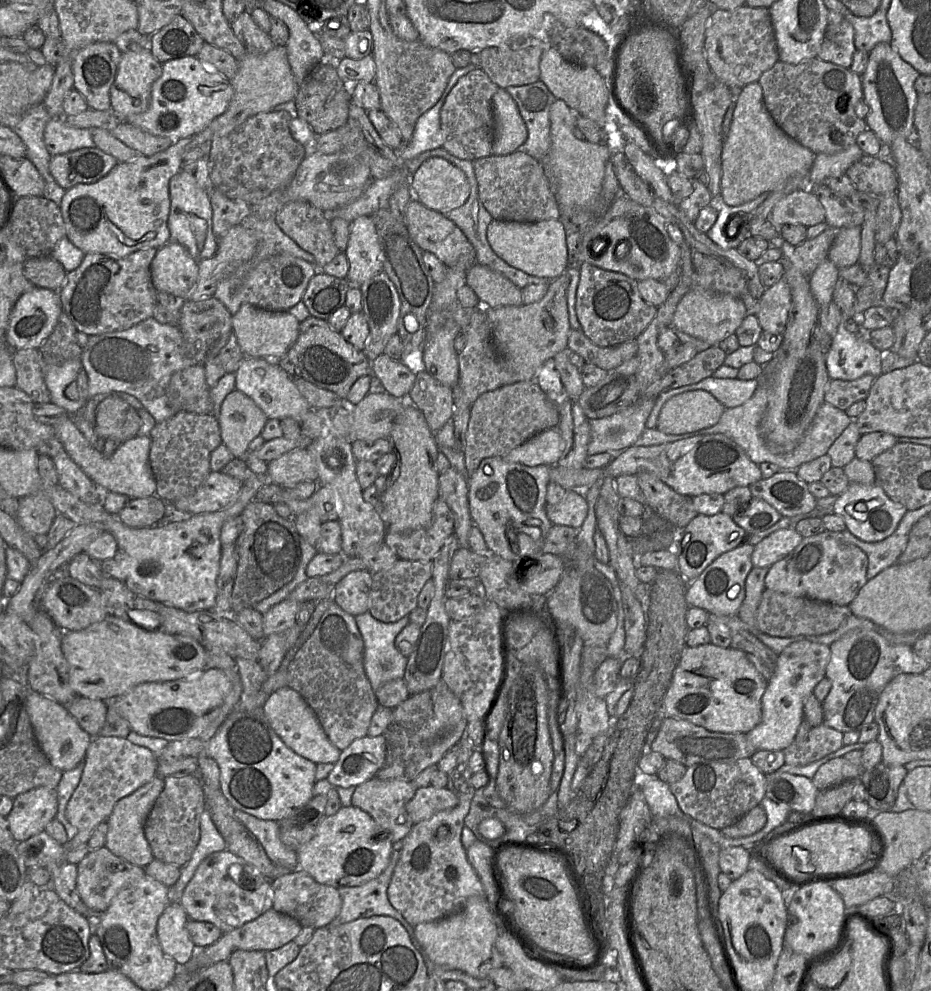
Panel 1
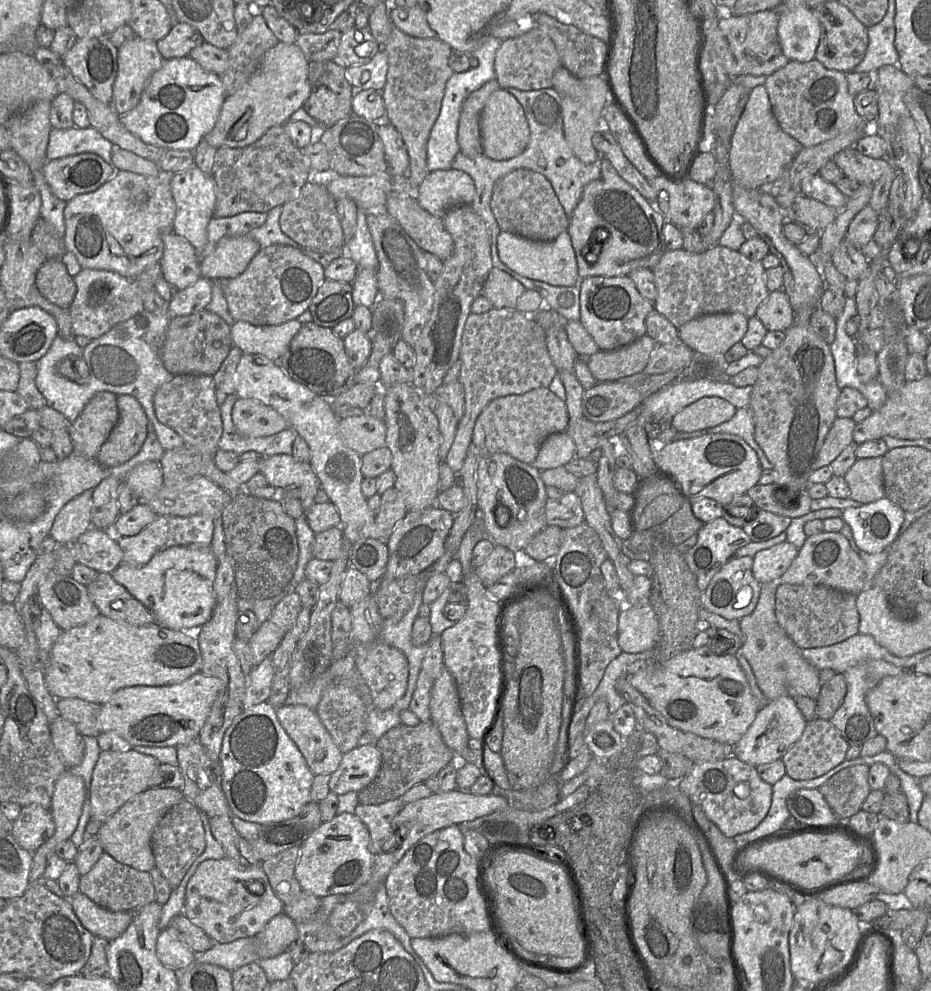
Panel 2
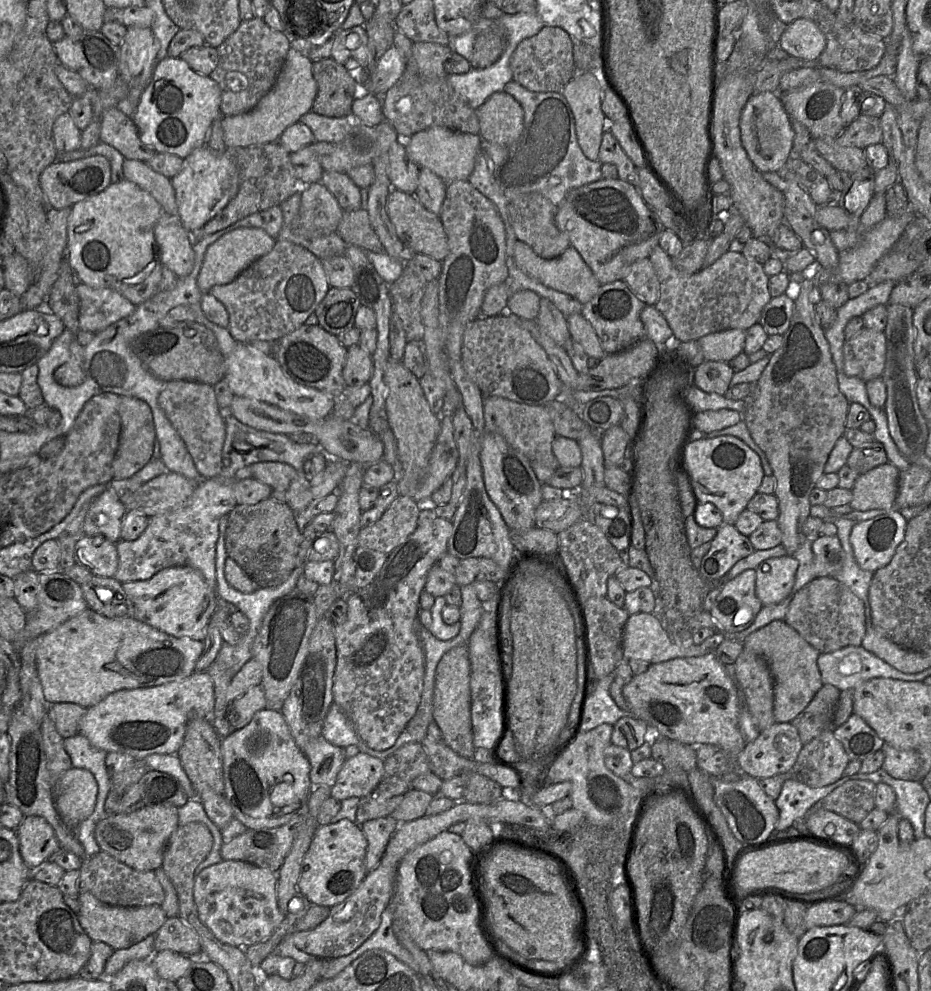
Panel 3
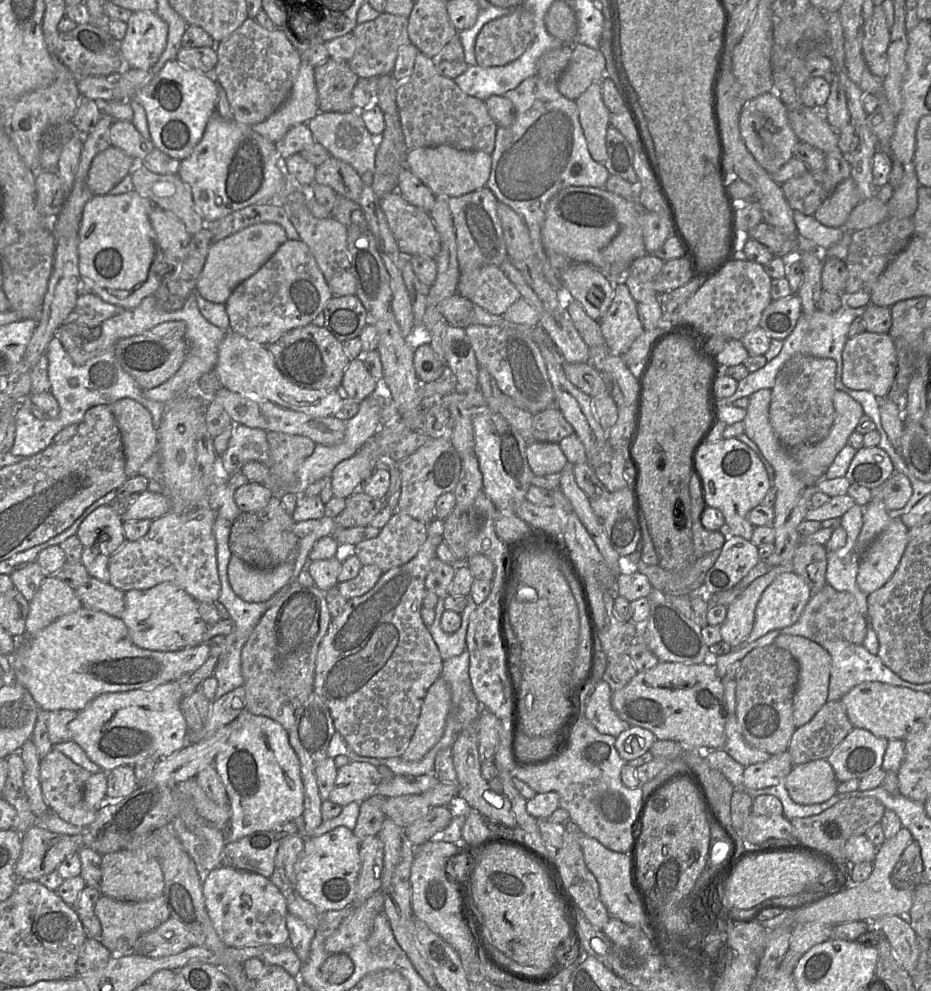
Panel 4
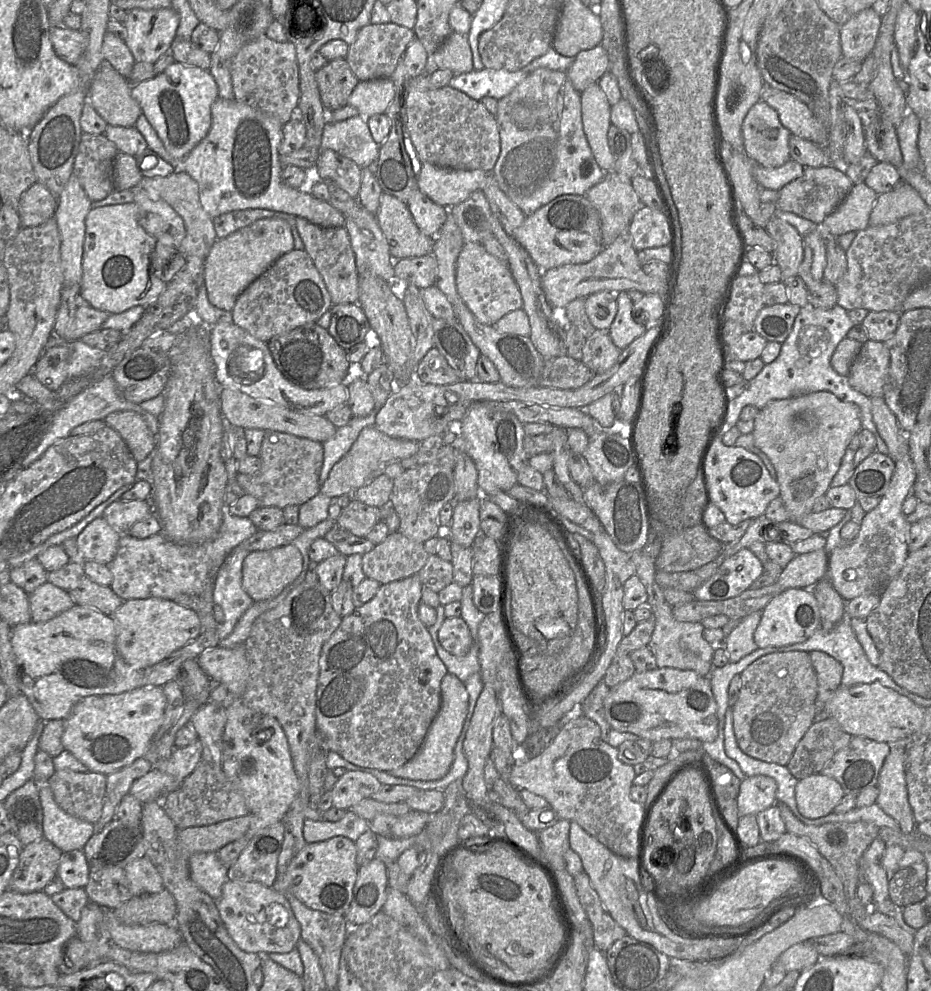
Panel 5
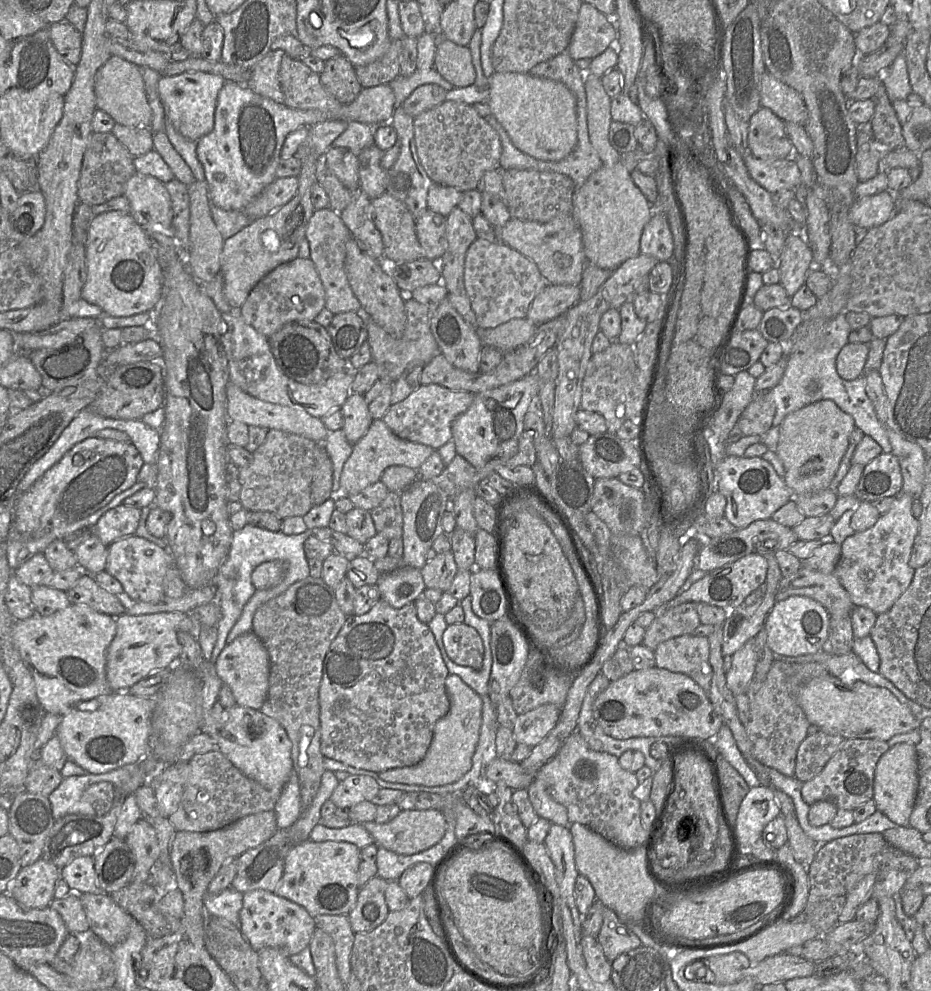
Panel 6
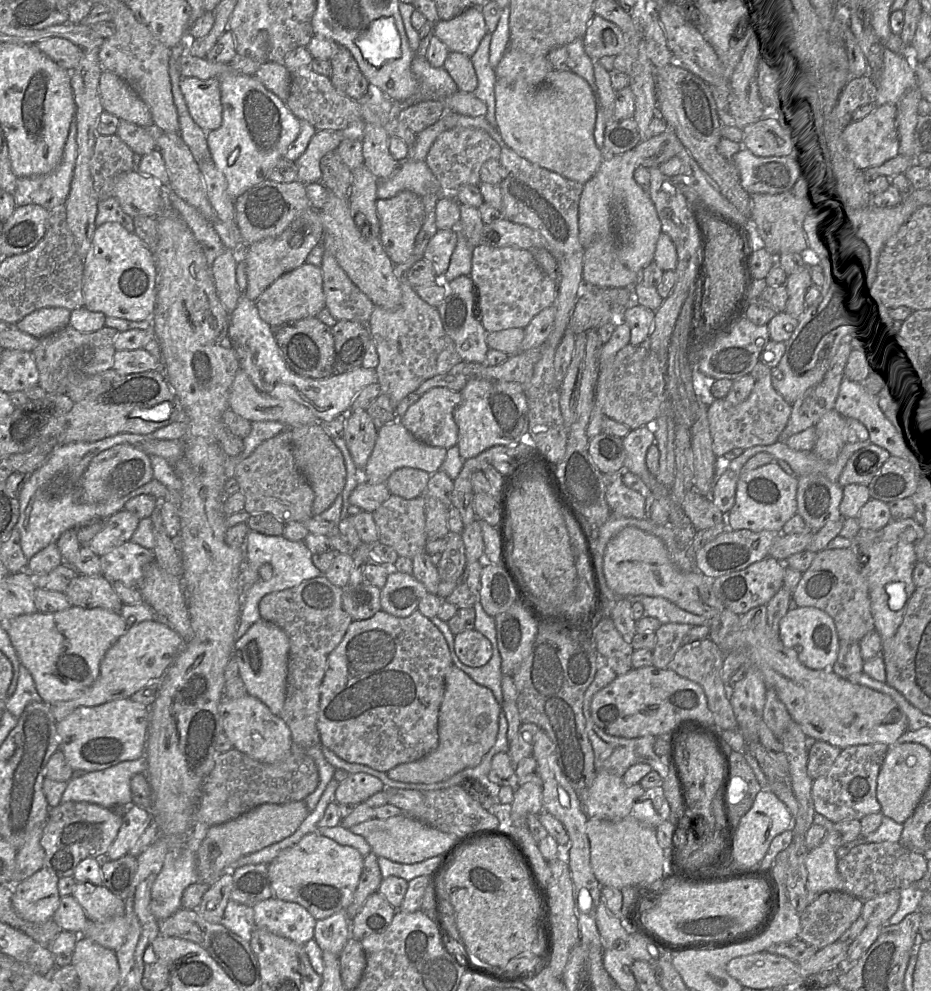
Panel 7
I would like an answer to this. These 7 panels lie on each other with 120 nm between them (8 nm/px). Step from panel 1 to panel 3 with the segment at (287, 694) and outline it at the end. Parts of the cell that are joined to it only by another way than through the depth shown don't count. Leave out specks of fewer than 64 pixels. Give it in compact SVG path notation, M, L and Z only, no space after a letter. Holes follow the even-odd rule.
M321 735L305 746L305 755L311 766L310 779L313 787L332 787L346 760L344 748L331 744Z

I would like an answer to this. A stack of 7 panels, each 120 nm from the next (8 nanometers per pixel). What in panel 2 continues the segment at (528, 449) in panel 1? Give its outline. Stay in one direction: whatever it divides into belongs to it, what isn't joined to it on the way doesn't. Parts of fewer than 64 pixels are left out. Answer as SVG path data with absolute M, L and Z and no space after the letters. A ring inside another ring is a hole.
M566 432L548 436L540 446L536 459L531 466L538 470L553 469L565 466L576 457L576 445Z

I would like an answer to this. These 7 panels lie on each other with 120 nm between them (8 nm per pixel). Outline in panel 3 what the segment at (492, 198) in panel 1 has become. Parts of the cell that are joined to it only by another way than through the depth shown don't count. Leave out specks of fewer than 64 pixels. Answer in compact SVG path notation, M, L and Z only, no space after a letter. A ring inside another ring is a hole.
M540 193L519 195L508 203L507 210L517 240L526 243L541 258L556 258L570 246L568 236L555 224L557 206Z

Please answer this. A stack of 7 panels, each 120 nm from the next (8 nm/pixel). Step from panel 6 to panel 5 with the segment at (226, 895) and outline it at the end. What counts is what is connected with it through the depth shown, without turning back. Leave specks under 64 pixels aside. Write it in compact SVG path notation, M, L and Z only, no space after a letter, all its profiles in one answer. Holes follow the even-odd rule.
M198 852L189 857L193 882L214 901L222 895L223 885L229 880L228 868L219 860L217 852Z

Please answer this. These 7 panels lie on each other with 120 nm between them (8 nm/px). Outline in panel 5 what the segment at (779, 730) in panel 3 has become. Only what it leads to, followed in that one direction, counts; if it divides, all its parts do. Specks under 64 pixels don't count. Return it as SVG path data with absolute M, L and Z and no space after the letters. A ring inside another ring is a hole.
M756 775L741 781L738 795L739 818L757 815L759 812L778 804L776 800L777 783L769 776Z

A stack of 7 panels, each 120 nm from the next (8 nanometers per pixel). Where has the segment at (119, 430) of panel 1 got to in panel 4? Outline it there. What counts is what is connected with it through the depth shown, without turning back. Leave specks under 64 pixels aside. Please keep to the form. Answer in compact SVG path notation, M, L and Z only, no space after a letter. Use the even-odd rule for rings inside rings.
M122 398L110 404L122 436L125 455L125 473L128 477L138 474L146 460L158 450L158 432L153 424L150 412L139 402L131 398Z

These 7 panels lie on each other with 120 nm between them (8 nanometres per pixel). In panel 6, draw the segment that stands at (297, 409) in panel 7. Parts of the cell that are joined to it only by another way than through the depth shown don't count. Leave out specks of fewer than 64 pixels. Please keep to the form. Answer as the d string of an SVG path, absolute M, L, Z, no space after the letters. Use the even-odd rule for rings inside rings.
M230 382L226 386L226 395L226 414L230 421L297 434L317 443L323 443L329 434L321 418L316 418L302 409L259 400Z

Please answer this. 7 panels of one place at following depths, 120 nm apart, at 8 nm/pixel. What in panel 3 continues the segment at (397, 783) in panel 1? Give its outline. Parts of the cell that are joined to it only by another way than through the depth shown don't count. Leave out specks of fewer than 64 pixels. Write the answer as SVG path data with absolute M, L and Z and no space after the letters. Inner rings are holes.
M391 816L364 822L361 827L367 839L365 866L367 872L374 870L387 847L387 844L398 827L398 822Z

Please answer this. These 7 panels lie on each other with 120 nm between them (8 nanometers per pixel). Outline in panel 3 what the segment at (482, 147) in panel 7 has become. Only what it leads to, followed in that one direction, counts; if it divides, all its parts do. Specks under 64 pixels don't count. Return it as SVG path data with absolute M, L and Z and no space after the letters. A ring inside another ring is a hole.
M399 29L394 33L393 46L407 61L401 78L383 96L382 111L385 120L391 123L403 141L414 134L433 126L442 126L458 132L479 134L479 121L476 109L460 98L447 78L426 78L421 76L418 65L412 57L413 41Z

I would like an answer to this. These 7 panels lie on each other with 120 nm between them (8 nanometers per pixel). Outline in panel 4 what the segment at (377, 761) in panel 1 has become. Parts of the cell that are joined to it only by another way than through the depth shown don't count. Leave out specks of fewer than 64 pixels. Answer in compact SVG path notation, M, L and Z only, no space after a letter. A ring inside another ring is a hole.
M350 762L338 769L329 800L342 807L353 801L363 802L376 793L382 779L393 776L386 765L377 768L368 762Z

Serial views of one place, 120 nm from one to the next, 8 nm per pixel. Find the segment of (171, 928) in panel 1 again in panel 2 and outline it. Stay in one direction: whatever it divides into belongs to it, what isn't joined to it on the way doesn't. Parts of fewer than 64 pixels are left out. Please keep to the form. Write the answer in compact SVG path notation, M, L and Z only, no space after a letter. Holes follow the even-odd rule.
M168 928L159 932L156 943L156 955L159 961L174 972L183 972L196 960L196 954Z

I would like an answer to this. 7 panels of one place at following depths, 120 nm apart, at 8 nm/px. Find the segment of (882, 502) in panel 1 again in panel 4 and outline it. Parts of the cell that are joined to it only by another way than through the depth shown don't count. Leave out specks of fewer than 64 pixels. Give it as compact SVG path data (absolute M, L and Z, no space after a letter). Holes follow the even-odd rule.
M893 518L861 556L857 585L867 596L884 586L896 571L908 542L908 533L901 518Z

